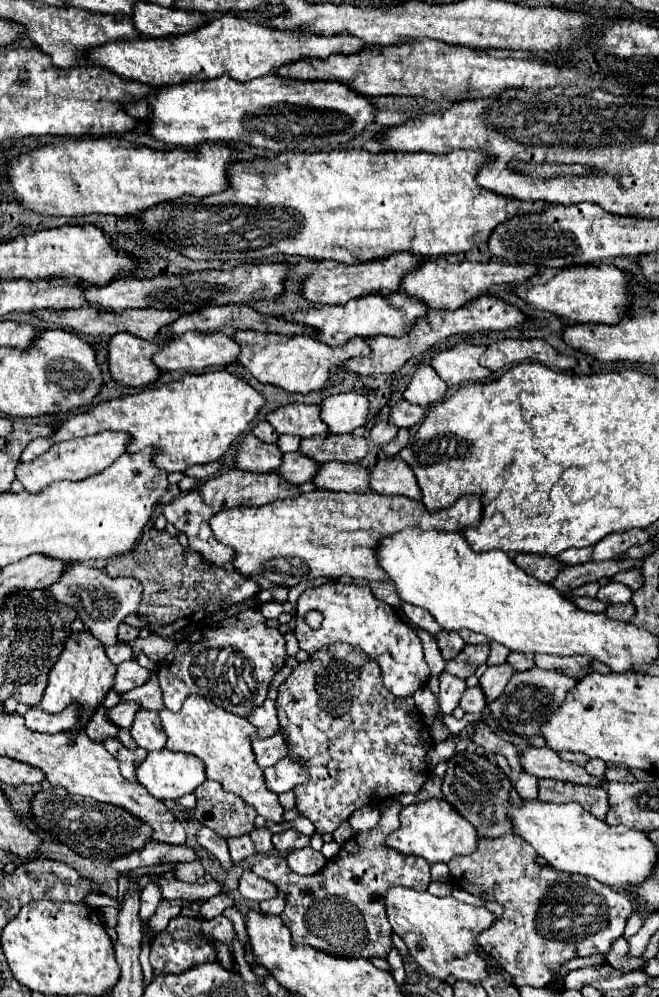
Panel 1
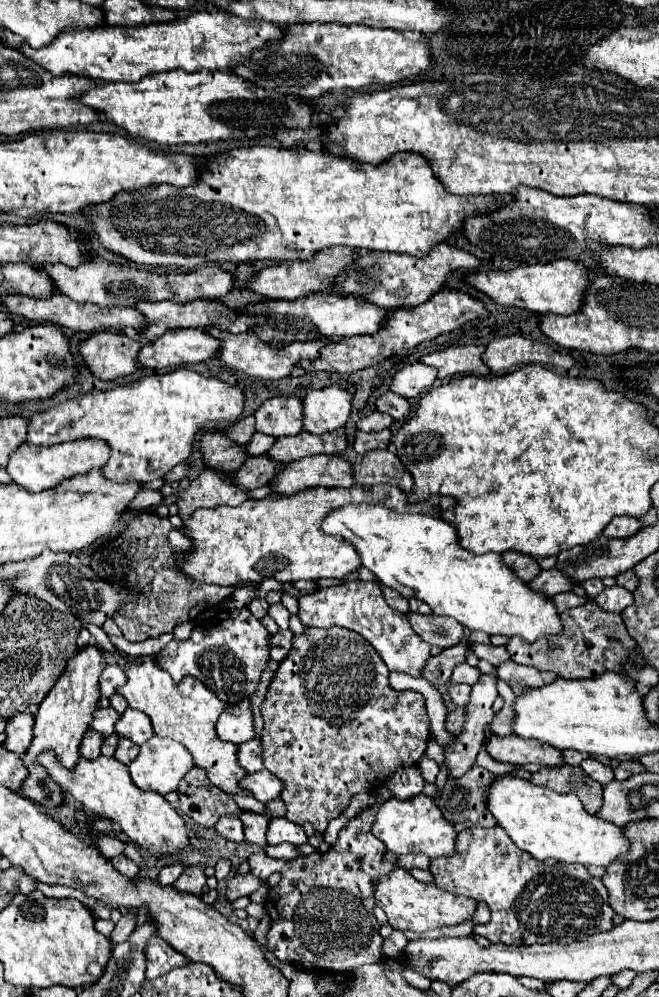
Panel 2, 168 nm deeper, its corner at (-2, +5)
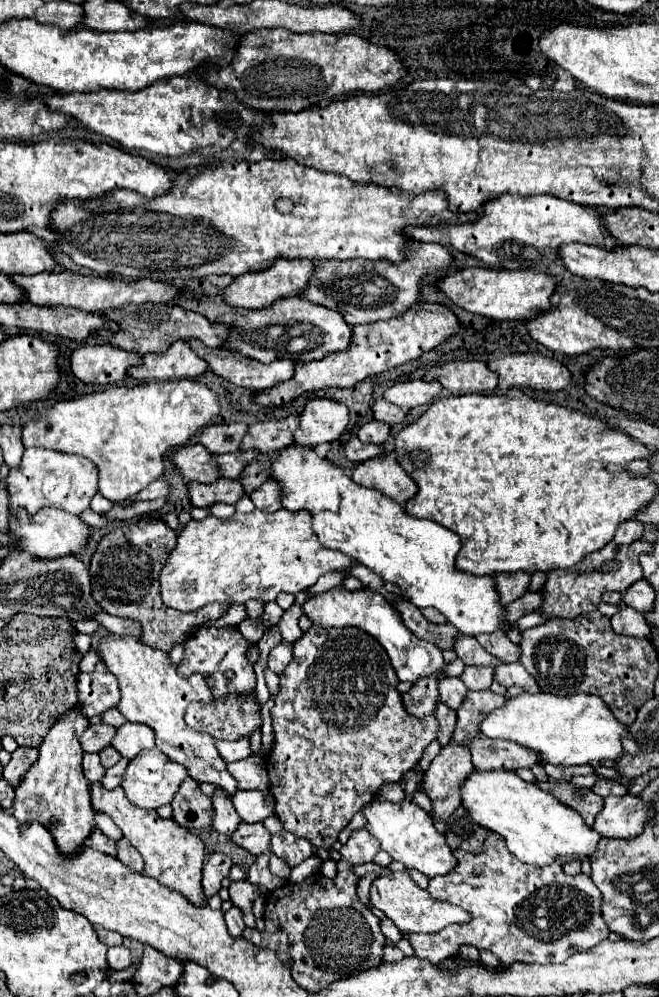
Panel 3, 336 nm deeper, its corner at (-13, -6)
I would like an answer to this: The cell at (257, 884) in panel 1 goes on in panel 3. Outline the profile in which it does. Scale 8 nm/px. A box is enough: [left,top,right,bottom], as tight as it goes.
[224,907,246,937]

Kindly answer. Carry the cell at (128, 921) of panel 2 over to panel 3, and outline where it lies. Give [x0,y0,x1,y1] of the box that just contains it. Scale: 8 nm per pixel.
[108,945,132,969]

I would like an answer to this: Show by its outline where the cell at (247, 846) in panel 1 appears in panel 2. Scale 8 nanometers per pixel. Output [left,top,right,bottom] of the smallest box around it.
[215,816,243,842]

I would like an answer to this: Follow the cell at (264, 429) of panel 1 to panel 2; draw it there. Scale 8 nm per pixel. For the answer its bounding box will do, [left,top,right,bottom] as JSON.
[217,416,255,444]

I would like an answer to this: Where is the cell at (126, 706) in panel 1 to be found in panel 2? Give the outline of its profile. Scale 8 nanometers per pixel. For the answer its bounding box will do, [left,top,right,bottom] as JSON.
[89,708,119,734]

